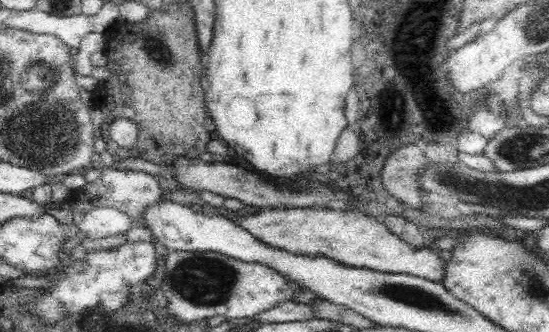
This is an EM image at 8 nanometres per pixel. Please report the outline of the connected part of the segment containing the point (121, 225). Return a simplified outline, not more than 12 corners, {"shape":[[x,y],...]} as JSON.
{"shape":[[110,206],[91,207],[77,218],[90,239],[124,235],[134,225]]}

